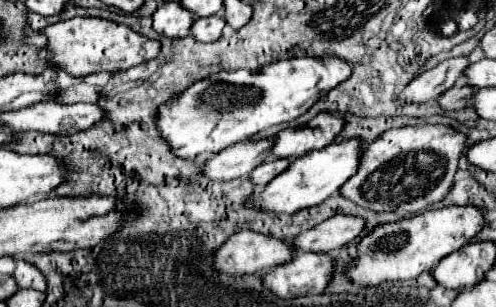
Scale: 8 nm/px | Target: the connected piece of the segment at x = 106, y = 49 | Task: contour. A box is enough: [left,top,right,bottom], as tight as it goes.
[42,18,160,76]

